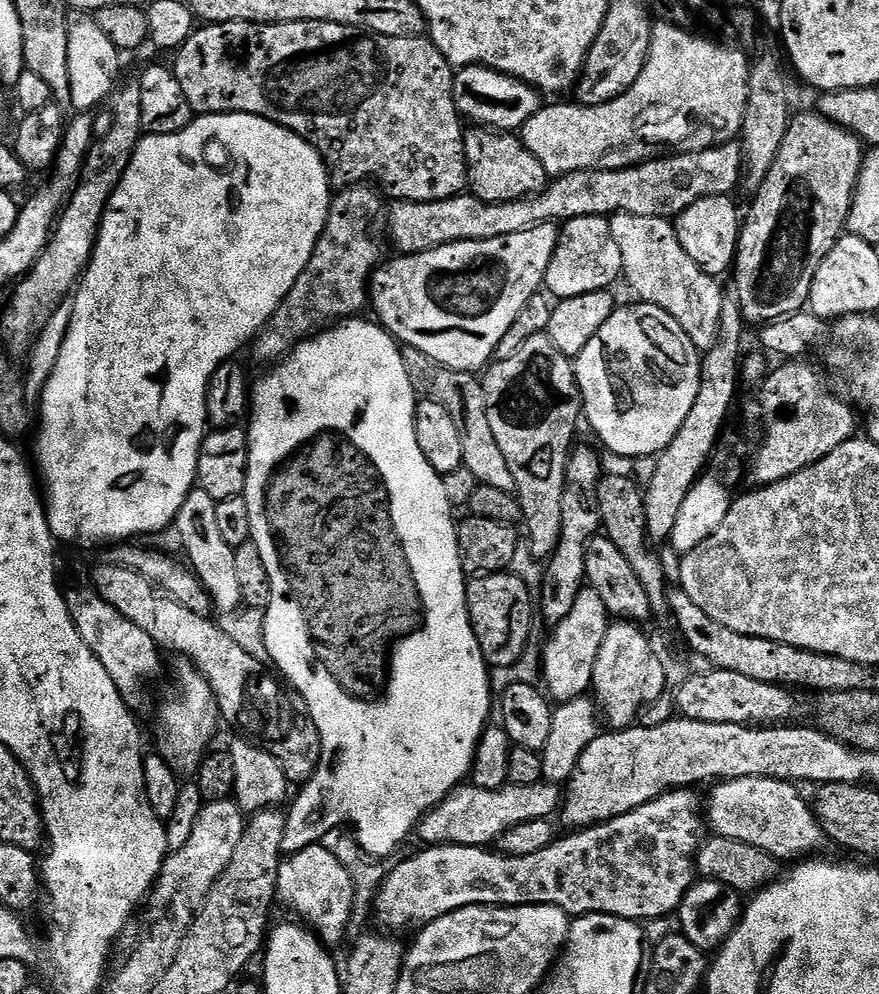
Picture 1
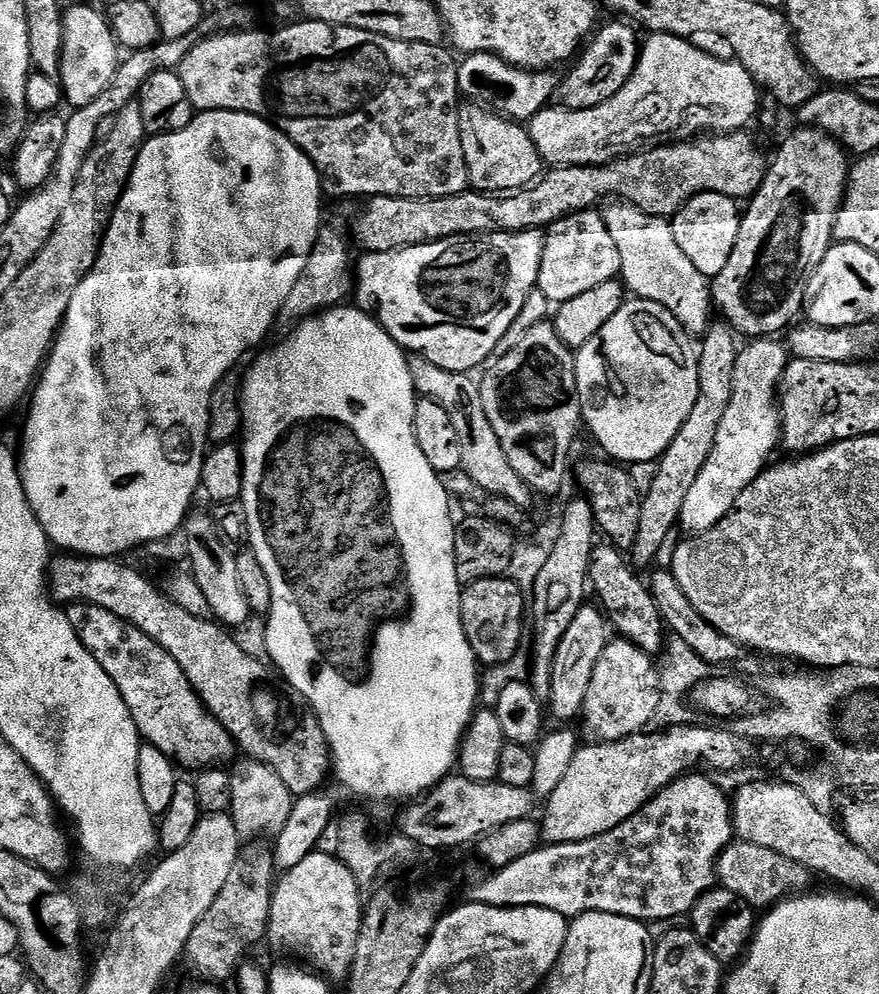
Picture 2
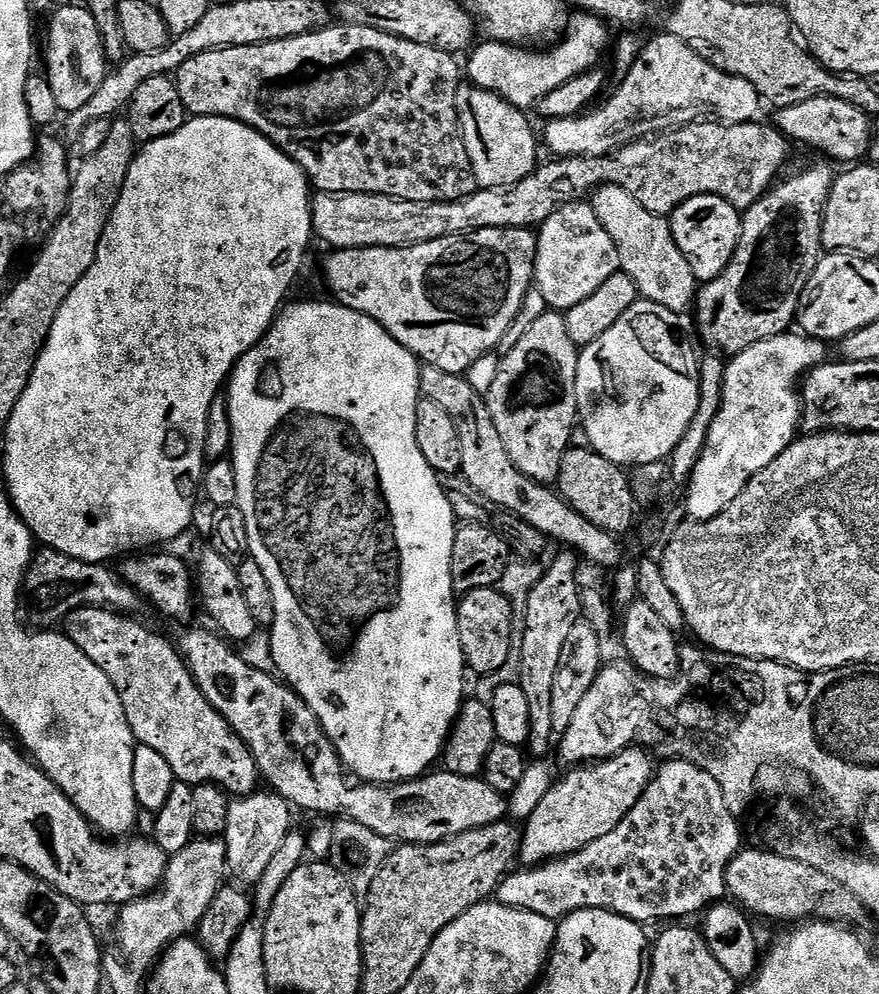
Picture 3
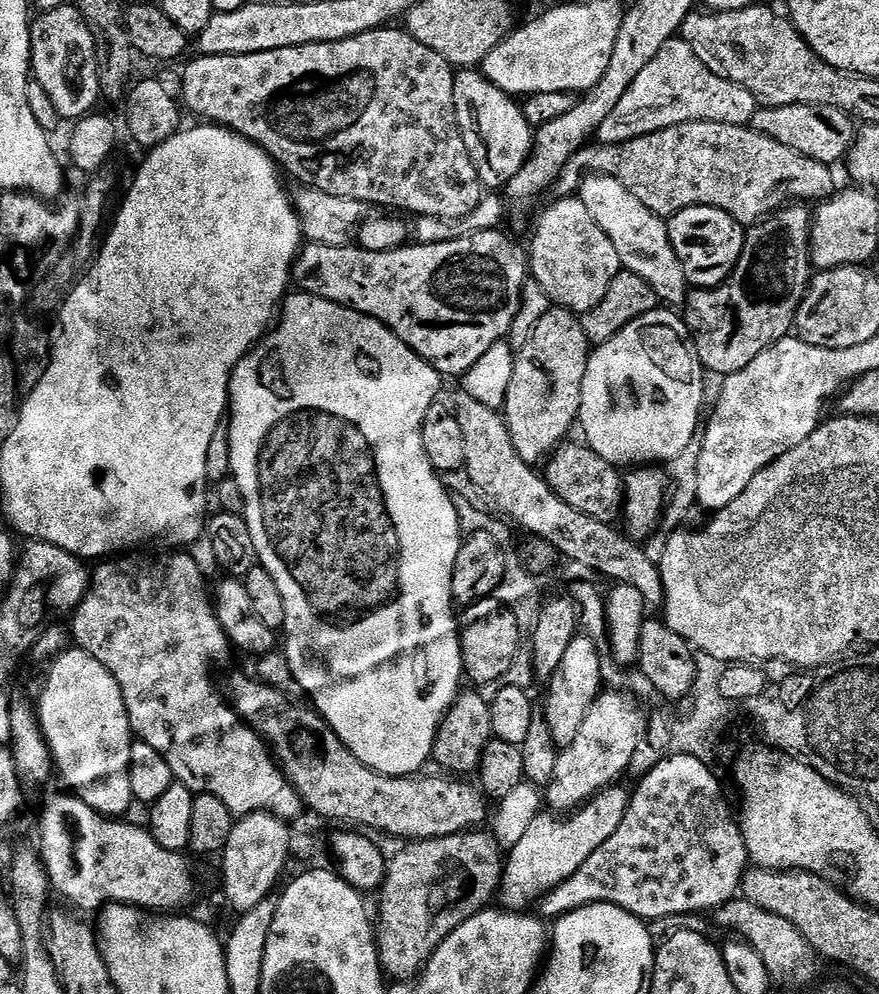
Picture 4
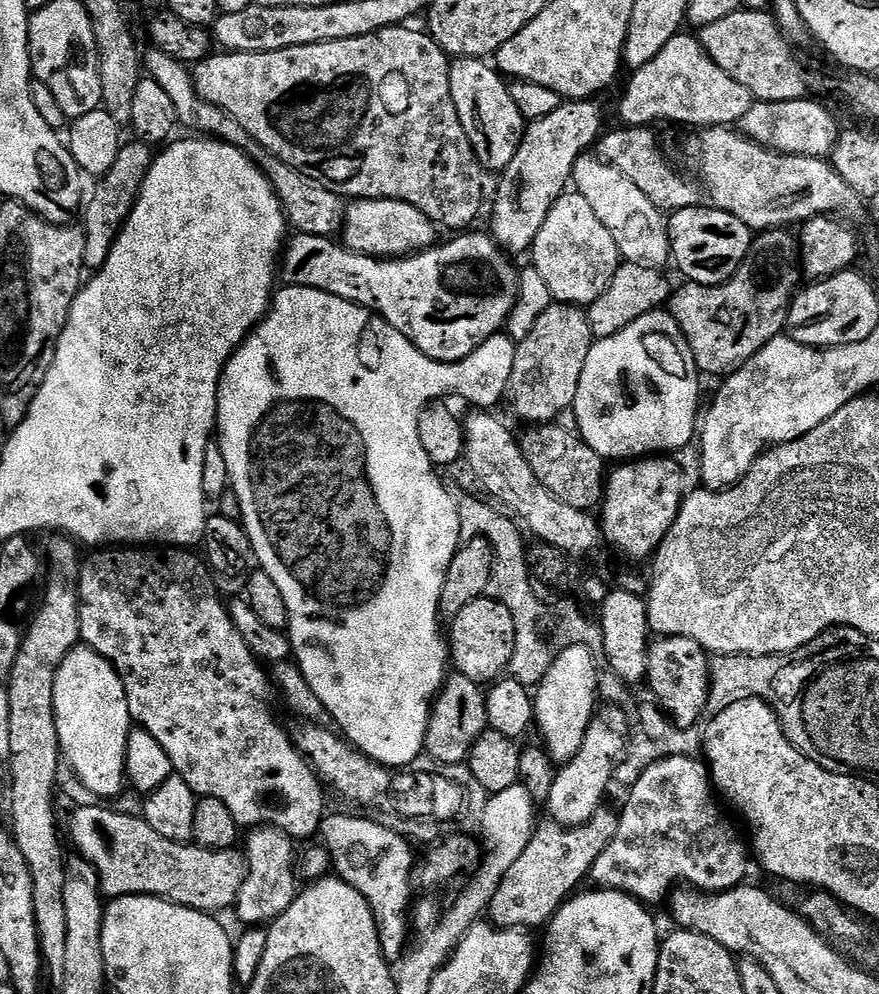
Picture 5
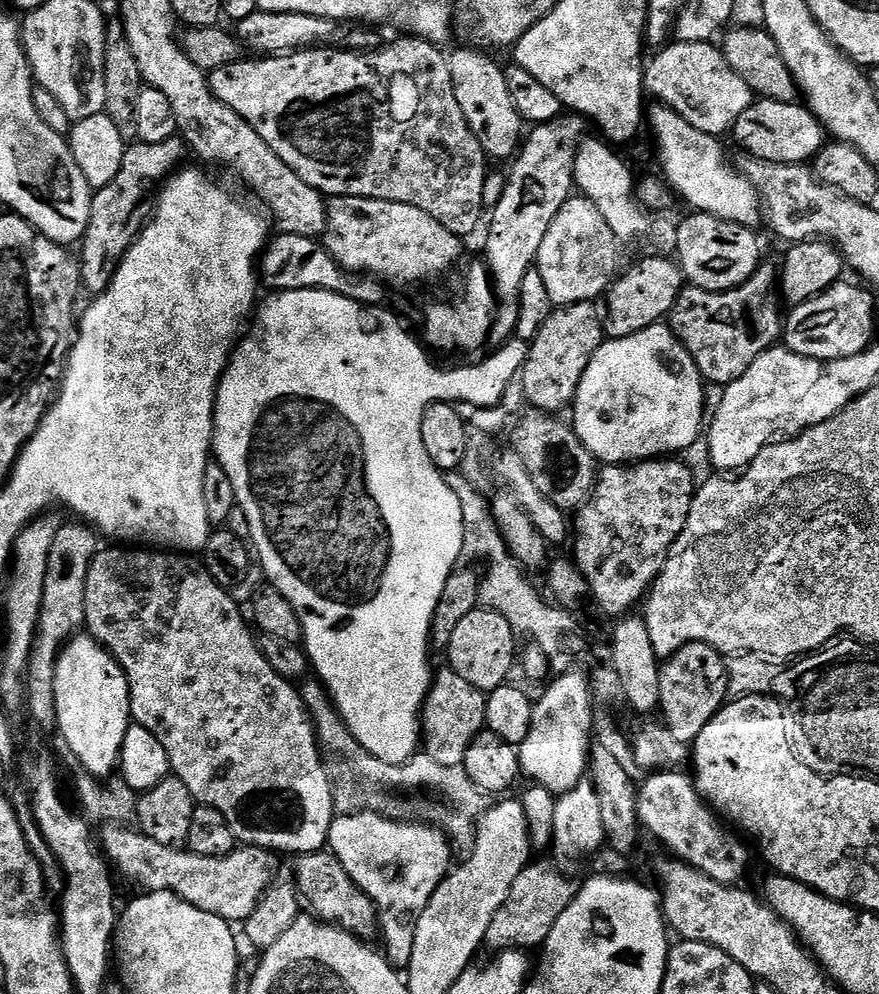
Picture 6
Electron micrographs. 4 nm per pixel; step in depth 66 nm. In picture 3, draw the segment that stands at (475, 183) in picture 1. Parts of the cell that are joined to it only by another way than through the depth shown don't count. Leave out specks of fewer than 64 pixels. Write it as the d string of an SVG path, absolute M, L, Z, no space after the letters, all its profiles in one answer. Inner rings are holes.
M471 82L461 83L456 109L466 154L480 188L512 188L536 171L538 132L532 129L531 122L524 117L527 115L521 109Z

